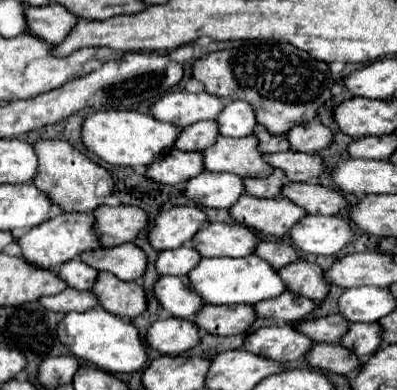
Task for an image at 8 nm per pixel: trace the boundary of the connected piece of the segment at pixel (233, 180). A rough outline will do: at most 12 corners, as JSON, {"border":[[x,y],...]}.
{"border":[[201,173],[185,195],[199,207],[229,209],[245,193],[235,173]]}

